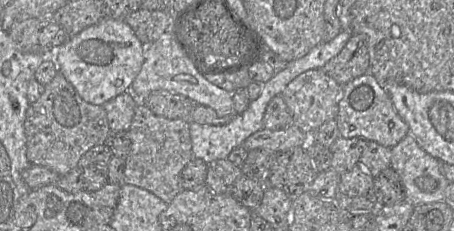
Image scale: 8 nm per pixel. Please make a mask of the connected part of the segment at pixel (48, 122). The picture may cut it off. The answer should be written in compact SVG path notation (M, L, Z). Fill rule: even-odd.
M58 72L50 83L45 85L39 99L30 103L24 122L27 158L31 164L49 168L60 176L77 167L80 158L92 147L102 145L110 134L107 114L102 105L84 101L74 87Z

